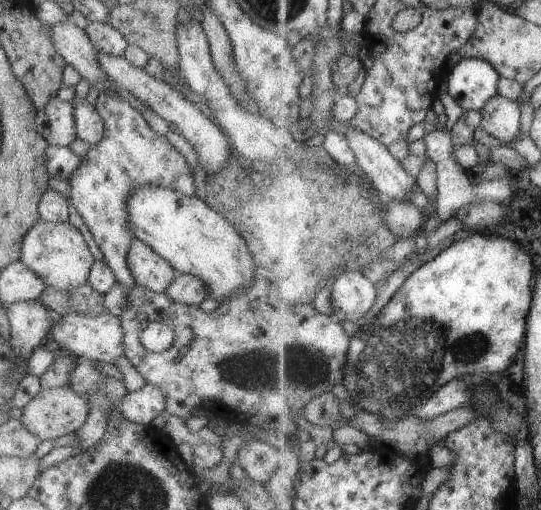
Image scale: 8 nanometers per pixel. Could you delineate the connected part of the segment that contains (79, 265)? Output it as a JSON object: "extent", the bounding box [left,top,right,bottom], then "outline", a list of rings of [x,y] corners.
{"extent":[20,219,94,292],"outline":[[[39,219],[33,228],[26,232],[20,248],[20,262],[32,270],[44,286],[68,292],[72,288],[87,283],[92,262],[94,262],[82,234],[69,223],[51,224]]]}

